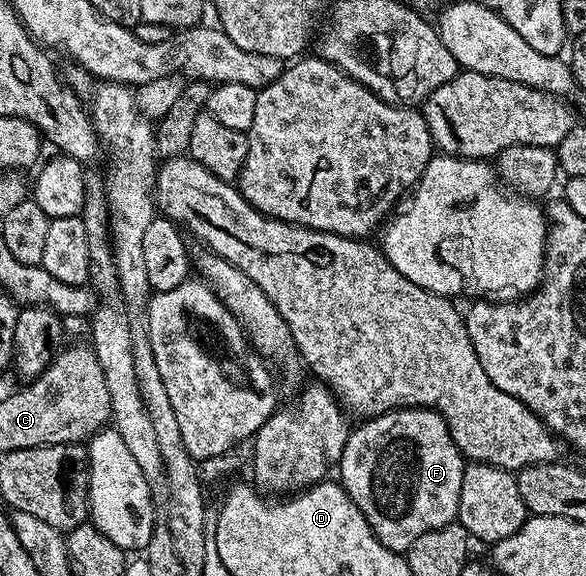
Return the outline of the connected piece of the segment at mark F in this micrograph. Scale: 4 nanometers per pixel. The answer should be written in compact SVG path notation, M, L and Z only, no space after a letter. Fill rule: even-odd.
M390 408L370 417L374 416L351 429L340 459L340 482L368 520L380 544L389 550L405 552L424 532L432 532L457 519L464 455L454 443L446 417L434 408Z

